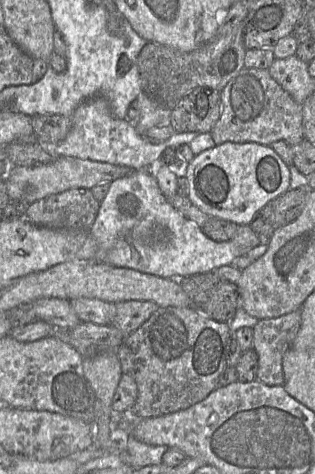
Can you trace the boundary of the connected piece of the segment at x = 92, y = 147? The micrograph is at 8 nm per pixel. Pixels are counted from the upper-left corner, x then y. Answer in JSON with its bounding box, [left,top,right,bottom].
[41,97,200,170]

